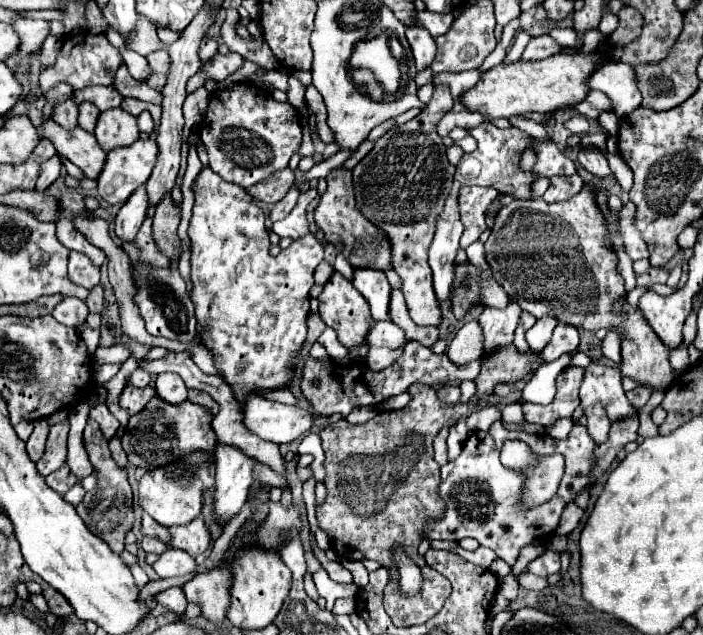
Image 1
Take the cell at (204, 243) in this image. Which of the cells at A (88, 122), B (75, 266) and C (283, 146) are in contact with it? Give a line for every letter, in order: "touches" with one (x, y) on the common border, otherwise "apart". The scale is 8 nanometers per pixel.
A: apart
B: apart
C: touches (226, 180)

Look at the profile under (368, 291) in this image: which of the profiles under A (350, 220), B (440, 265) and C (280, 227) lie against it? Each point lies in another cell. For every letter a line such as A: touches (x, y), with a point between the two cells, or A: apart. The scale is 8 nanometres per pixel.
A: touches (370, 267)
B: apart
C: apart

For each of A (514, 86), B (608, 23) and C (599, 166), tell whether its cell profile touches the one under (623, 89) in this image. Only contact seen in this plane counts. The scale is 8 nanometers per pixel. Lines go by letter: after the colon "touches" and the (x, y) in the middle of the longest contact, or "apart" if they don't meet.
A: touches (592, 73)
B: apart
C: apart

